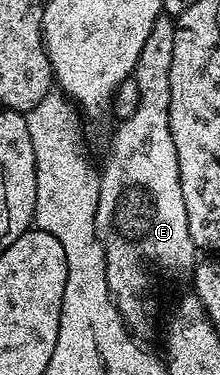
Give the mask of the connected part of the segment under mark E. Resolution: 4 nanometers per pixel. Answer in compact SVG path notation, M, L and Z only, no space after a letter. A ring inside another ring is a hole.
M162 16L155 20L151 36L139 52L135 77L139 88L139 106L129 118L116 124L117 131L109 142L109 155L105 167L100 167L99 204L95 212L95 228L105 253L107 288L117 306L119 316L125 321L130 334L138 340L146 340L158 333L157 298L153 295L153 281L157 274L185 274L194 269L199 258L197 245L191 240L187 228L187 204L183 204L183 188L179 184L179 160L175 156L175 140L171 140L169 109L171 108L171 56L175 56L175 22Z

